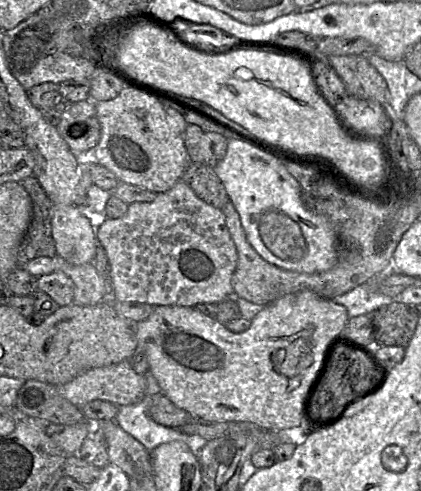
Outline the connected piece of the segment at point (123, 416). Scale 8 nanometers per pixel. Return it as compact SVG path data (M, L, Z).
M149 370L144 377L147 382L145 396L134 404L120 406L115 422L125 432L138 440L149 452L160 444L182 441L197 456L208 440L199 435L186 434L179 428L170 428L156 423L149 416L148 411L151 397L160 393L161 388Z

